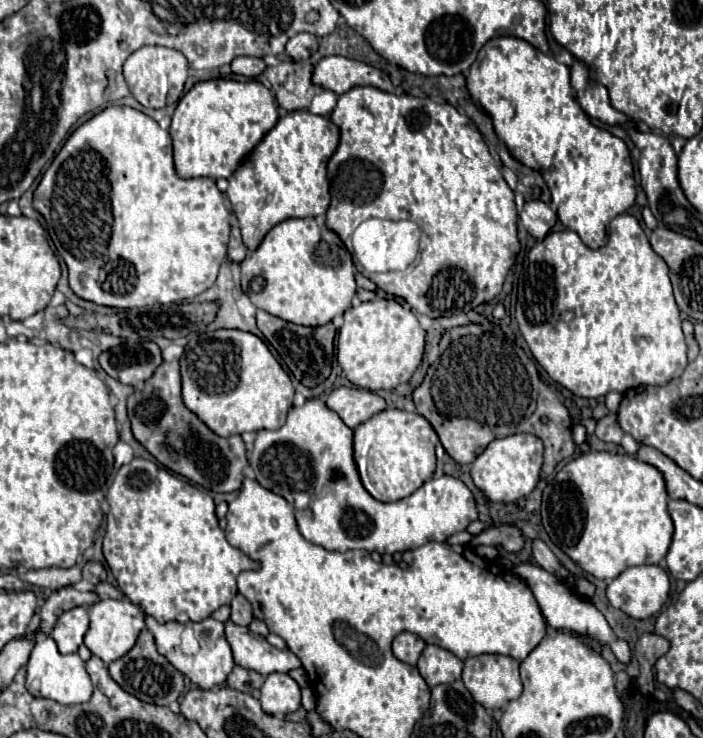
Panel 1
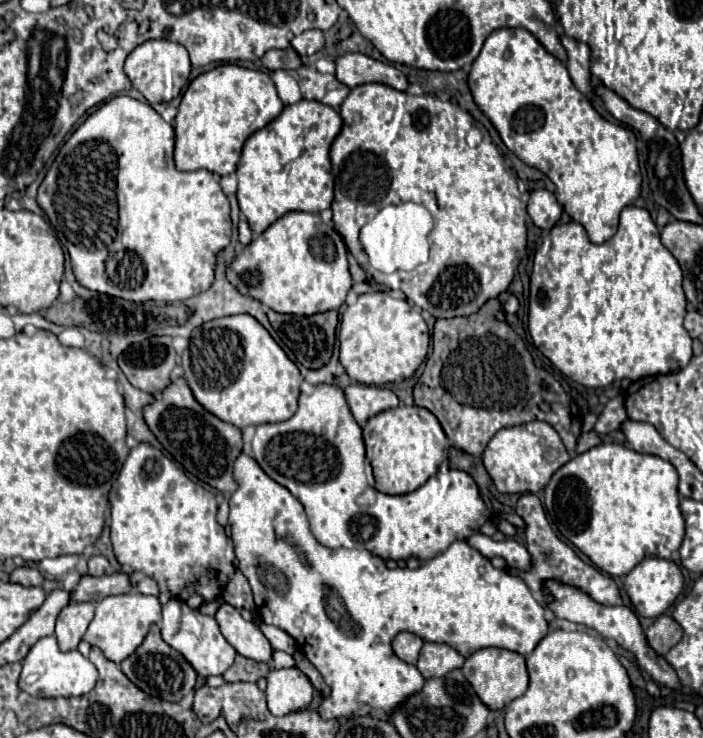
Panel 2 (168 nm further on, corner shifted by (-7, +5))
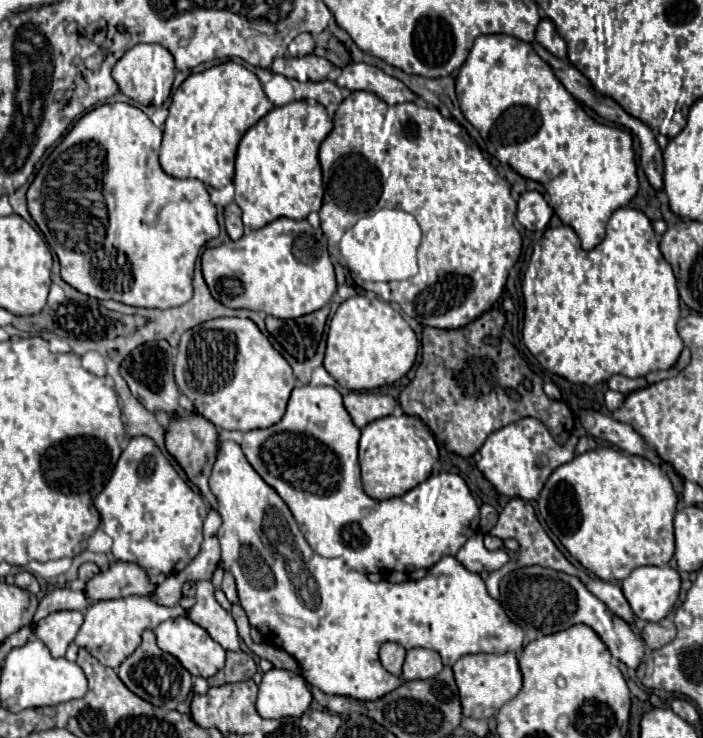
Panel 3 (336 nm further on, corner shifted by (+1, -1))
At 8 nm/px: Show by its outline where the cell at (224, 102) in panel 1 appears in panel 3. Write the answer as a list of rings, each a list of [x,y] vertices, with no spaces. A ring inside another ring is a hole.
[[[232,60],[190,74],[172,96],[164,126],[160,164],[168,176],[196,178],[212,188],[224,188],[234,178],[236,148],[244,132],[266,116],[274,104],[266,98],[254,72]]]

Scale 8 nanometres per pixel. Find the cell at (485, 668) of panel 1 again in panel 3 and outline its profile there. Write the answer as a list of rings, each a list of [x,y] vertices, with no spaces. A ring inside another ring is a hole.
[[[514,652],[504,654],[468,654],[462,656],[454,666],[454,678],[458,684],[458,694],[462,702],[462,716],[488,720],[494,716],[502,704],[512,700],[522,688],[522,672]]]

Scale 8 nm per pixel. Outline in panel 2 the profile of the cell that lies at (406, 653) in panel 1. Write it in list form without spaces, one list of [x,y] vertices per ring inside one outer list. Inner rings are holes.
[[[400,632],[394,640],[392,640],[392,648],[396,652],[396,656],[408,664],[416,664],[418,656],[422,652],[424,640],[412,632]]]

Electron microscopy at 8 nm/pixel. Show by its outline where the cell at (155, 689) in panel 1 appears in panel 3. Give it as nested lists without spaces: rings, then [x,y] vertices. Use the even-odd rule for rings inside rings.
[[[146,630],[142,634],[142,644],[120,664],[118,676],[136,696],[148,700],[154,706],[162,706],[164,710],[176,710],[176,706],[184,702],[192,690],[190,672],[172,654],[158,648],[152,630]]]

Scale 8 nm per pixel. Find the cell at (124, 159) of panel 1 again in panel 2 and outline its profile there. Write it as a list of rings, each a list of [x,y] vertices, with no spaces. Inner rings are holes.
[[[116,96],[102,104],[94,114],[90,114],[66,140],[66,144],[60,148],[56,160],[52,162],[44,182],[38,188],[38,202],[40,208],[46,212],[50,224],[54,226],[60,244],[68,250],[70,260],[72,260],[72,270],[80,286],[102,292],[114,298],[124,298],[132,302],[146,302],[146,300],[156,300],[156,302],[178,302],[186,300],[190,296],[196,296],[214,282],[214,268],[216,268],[216,258],[218,254],[230,244],[232,236],[232,220],[230,220],[230,204],[226,194],[222,192],[218,184],[220,176],[208,170],[198,170],[198,172],[180,172],[174,166],[174,128],[172,124],[164,122],[162,116],[144,102],[138,102],[130,96]]]

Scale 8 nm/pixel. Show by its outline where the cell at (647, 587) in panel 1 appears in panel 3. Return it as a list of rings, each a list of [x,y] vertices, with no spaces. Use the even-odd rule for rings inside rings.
[[[640,566],[622,582],[622,592],[636,618],[658,622],[678,600],[680,574],[670,566]]]

